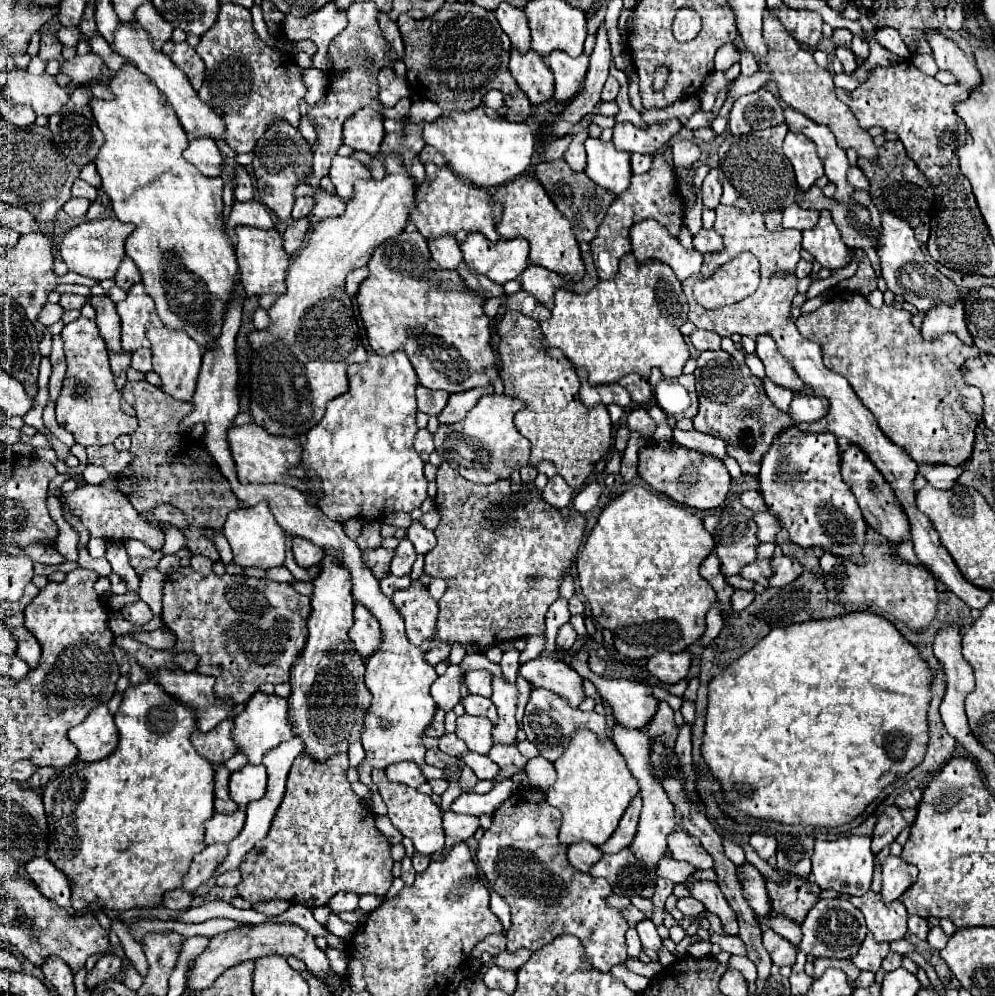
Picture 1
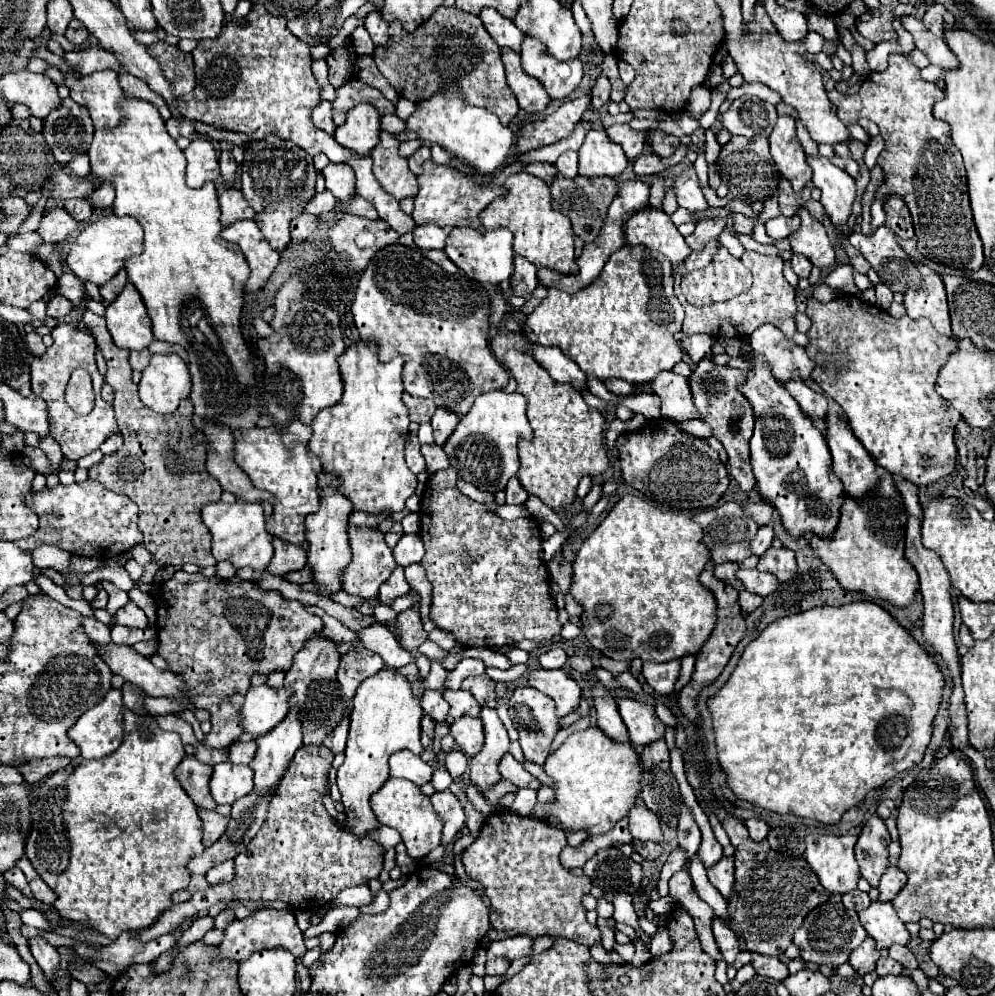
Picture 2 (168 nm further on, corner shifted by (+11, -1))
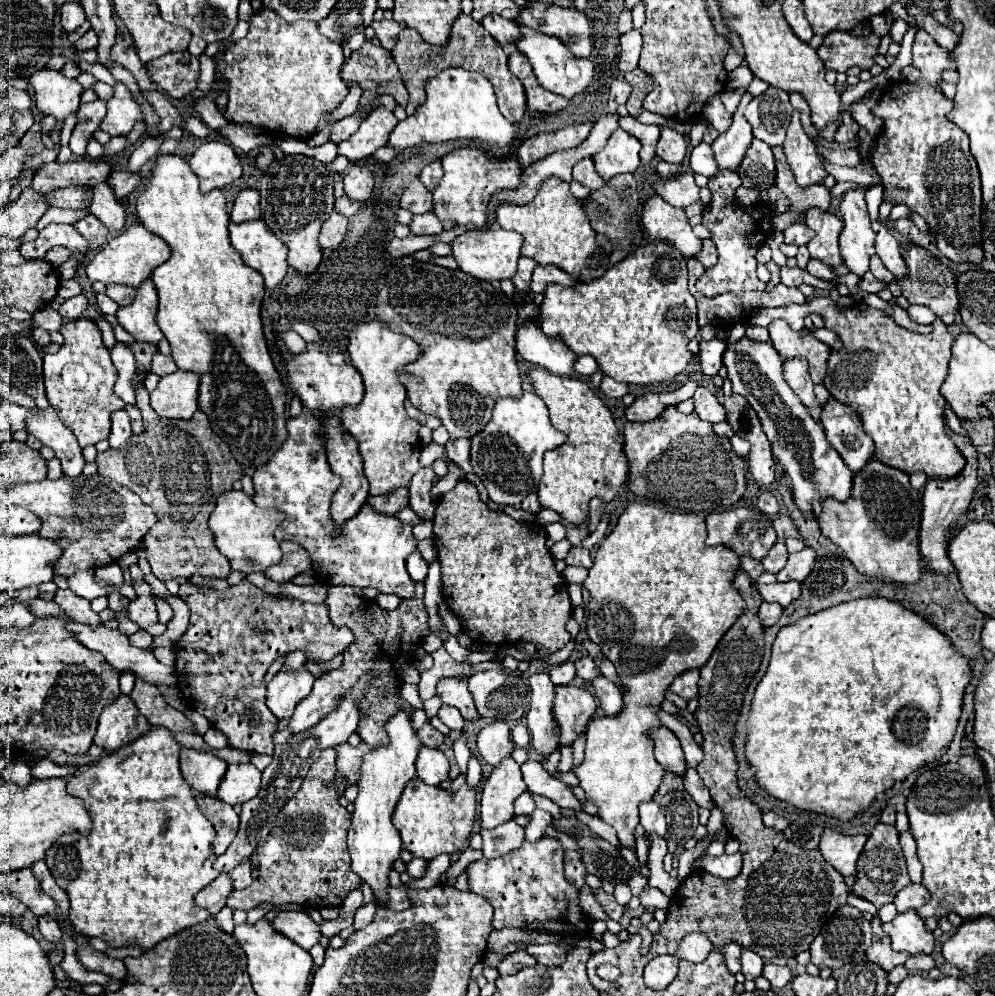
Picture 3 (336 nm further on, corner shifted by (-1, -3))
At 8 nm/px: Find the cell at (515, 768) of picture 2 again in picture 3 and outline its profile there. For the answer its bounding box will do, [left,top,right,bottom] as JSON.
[522,761,582,811]

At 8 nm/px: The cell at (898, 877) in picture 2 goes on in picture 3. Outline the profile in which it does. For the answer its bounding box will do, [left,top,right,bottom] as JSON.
[894,883,930,913]

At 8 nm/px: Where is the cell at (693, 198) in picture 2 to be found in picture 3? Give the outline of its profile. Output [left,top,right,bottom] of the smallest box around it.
[652,173,700,207]

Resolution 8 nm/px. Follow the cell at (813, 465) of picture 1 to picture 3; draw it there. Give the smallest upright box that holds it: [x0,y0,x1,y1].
[724,337,852,513]

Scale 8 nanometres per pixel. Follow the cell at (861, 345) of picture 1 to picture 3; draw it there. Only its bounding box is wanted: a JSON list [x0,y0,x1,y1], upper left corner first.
[749,297,966,479]

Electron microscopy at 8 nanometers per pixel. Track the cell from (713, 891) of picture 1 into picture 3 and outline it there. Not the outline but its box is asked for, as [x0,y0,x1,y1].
[742,949,764,979]

